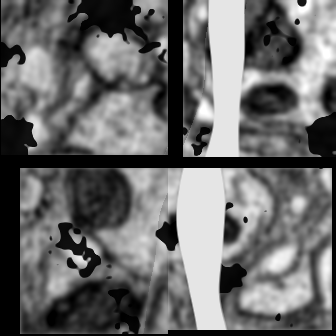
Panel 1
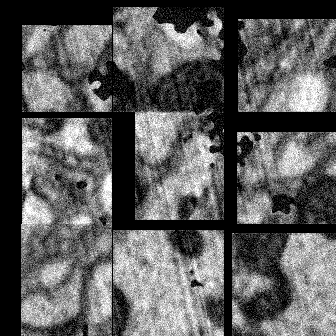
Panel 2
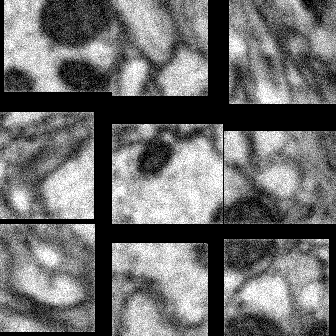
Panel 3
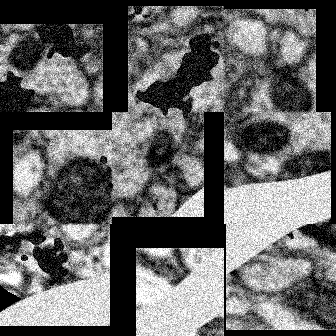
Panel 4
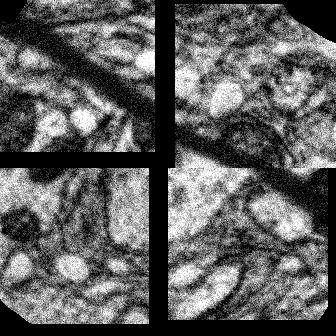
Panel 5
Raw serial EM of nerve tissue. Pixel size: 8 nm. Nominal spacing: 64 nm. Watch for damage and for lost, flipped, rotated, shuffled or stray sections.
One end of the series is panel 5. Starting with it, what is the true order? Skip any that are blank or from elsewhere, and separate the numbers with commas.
5, 3, 4, 2, 1

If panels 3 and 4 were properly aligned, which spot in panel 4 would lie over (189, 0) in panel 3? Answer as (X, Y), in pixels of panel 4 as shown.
(255, 311)

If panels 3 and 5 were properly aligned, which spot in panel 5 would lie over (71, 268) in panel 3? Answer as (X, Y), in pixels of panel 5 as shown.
(206, 259)

